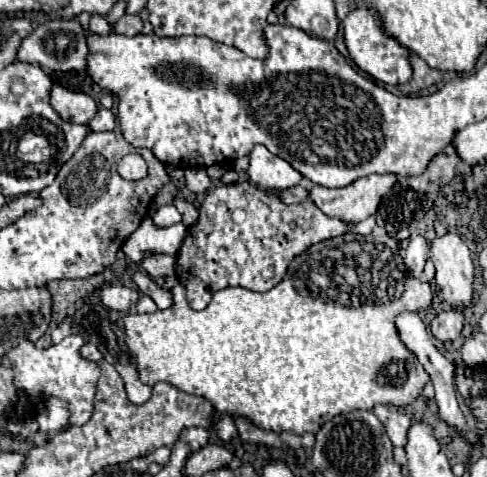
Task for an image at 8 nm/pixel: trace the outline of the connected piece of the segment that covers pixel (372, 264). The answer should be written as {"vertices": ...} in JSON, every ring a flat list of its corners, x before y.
{"vertices":[[355,232,337,236,337,238,329,238,325,242,319,242,311,248,307,248,301,256,297,256,291,266,287,276,271,290,267,292,253,292,241,286,229,286,219,290,211,304,201,310,195,312,187,306,185,300,185,290,179,286,179,282,173,286,173,308,169,310,157,310,153,314,137,314,137,316,123,316,119,320,119,326,125,330,127,338,127,346,133,352,137,366,139,366,139,378,143,384,153,386,157,382,169,382,173,386,177,386,183,392,189,394,199,394,203,398,207,398,217,412,229,412,233,416,245,416,249,418,255,426,263,428,263,430,273,430,273,432,293,432,293,434,305,434,311,432,315,434,323,422,329,422,333,416,337,414,345,414,351,410,371,410,375,404,389,404,389,406,409,406,415,402,415,398,423,392,423,386,431,380,429,374,425,372,425,368,419,364,419,360,415,358,415,354,411,350,407,350,407,346,401,342,399,332,395,328,395,316,403,314,403,312,421,312,421,310,429,310,431,300,433,300,433,290,429,282,421,282,419,278,415,278,407,268,405,262,399,254,399,244,395,238,383,234,369,234,369,236,361,236]]}

